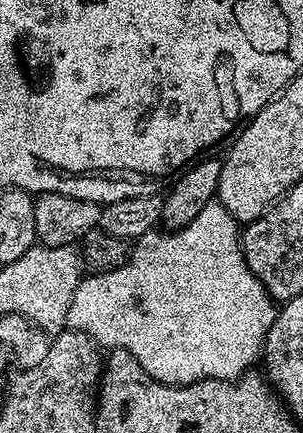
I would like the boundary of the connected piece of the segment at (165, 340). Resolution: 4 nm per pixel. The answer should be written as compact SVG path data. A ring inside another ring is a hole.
M214 199L206 207L202 207L202 212L198 214L193 222L186 227L175 231L153 231L137 237L134 248L128 254L128 262L122 267L118 267L109 273L96 273L85 276L80 282L80 286L74 291L74 299L70 299L70 311L68 312L67 328L77 333L84 333L92 338L97 346L105 350L125 349L142 363L142 367L151 375L153 381L161 381L163 385L193 385L199 381L235 381L249 372L252 364L261 360L264 352L264 340L268 338L273 323L276 321L278 312L277 302L269 297L264 285L250 271L250 267L244 258L241 238L234 230L234 222L230 211L221 205L219 200Z

